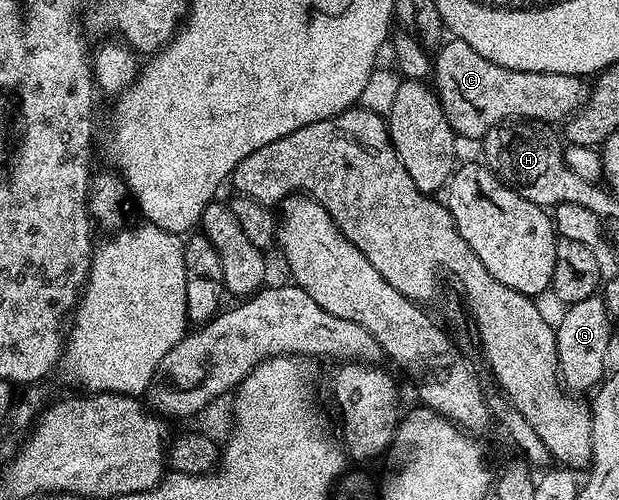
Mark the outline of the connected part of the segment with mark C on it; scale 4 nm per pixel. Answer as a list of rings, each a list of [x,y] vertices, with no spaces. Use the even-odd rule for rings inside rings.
[[[454,38],[434,53],[433,88],[456,137],[468,136],[475,142],[482,141],[491,128],[516,118],[552,126],[558,125],[558,120],[566,122],[582,108],[589,95],[584,77],[509,70],[497,66],[497,62],[489,62],[489,58],[481,58],[469,42]]]

